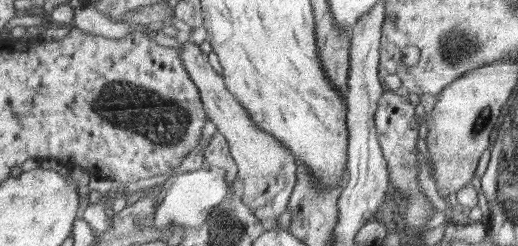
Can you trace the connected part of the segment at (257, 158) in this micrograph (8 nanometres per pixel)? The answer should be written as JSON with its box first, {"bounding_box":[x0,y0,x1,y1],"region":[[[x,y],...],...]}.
{"bounding_box":[179,39,298,224],"region":[[[186,39],[179,41],[183,45],[181,58],[184,59],[184,66],[192,81],[198,86],[207,116],[215,124],[217,131],[228,138],[231,156],[238,164],[238,179],[244,184],[244,192],[238,200],[250,206],[264,224],[275,222],[275,219],[280,218],[289,208],[297,183],[298,164],[294,154],[276,136],[260,129],[260,126],[254,123],[248,109],[244,108],[227,88],[222,74],[214,70],[210,64],[209,54],[204,54],[200,46]]]}

